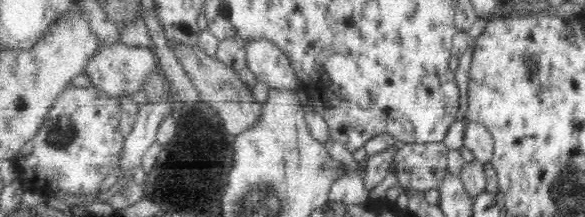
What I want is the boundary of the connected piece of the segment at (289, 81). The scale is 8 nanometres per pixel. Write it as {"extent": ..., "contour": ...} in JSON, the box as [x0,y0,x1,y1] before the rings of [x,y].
{"extent":[246,39,299,90],"contour":[[[253,39],[246,44],[246,66],[257,81],[271,88],[296,90],[299,80],[292,69],[291,61],[276,44],[267,39]]]}

